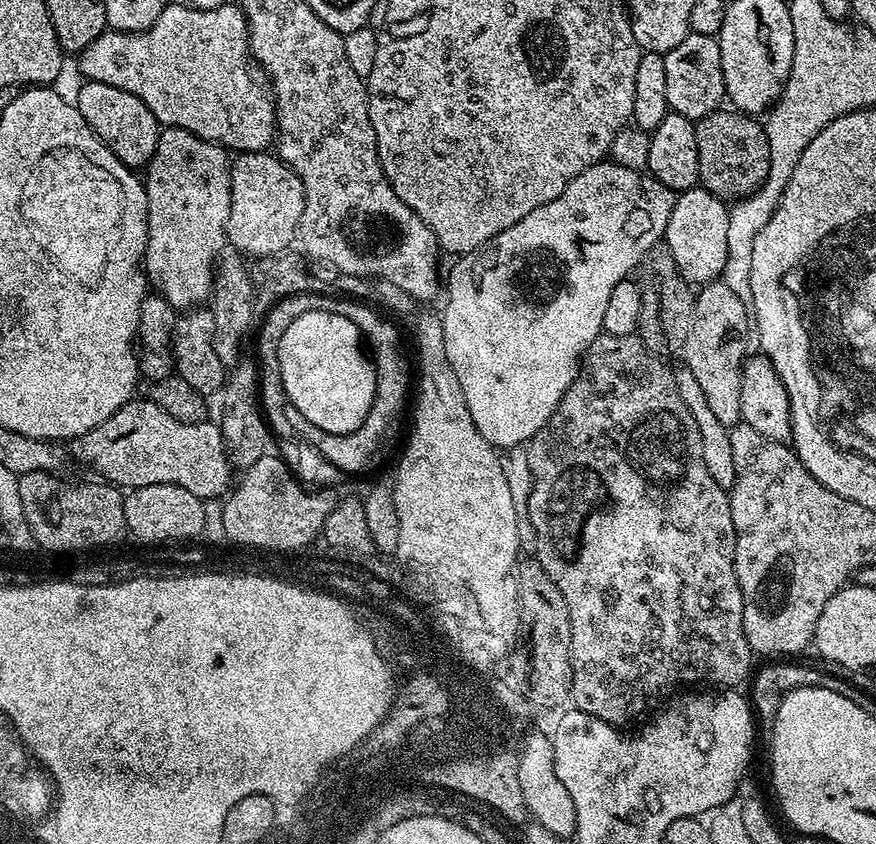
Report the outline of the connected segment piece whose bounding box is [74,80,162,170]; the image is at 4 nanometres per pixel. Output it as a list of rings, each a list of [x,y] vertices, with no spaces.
[[[84,80],[81,88],[74,95],[76,108],[86,118],[90,130],[127,168],[140,170],[147,165],[154,154],[154,146],[158,146],[158,138],[162,126],[150,114],[146,102],[142,102],[134,94],[126,90],[118,90],[118,86],[106,86],[106,82]]]

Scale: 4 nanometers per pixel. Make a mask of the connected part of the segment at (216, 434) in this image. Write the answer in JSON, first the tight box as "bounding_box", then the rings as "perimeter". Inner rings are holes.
{"bounding_box":[70,398,234,502],"perimeter":[[[133,398],[94,430],[74,437],[70,448],[100,475],[97,477],[121,490],[177,484],[208,502],[211,496],[223,497],[229,491],[234,473],[219,423],[210,421],[205,418],[197,424],[182,422],[166,414],[153,400]]]}

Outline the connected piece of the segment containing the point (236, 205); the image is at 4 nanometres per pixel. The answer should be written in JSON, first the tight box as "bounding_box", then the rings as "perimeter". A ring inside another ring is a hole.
{"bounding_box":[227,151,304,257],"perimeter":[[[271,151],[245,152],[237,155],[231,161],[232,178],[230,180],[230,218],[228,219],[227,243],[232,244],[237,253],[245,257],[251,256],[269,256],[275,257],[283,253],[284,248],[291,240],[297,239],[300,231],[300,219],[304,209],[304,187],[294,174],[294,170],[289,164],[285,164],[279,155]]]}

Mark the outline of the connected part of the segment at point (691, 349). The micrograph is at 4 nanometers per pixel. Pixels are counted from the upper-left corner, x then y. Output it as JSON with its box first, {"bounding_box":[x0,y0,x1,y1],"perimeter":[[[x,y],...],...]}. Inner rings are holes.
{"bounding_box":[682,279,750,430],"perimeter":[[[723,279],[705,284],[695,293],[690,330],[682,349],[683,367],[694,374],[710,410],[730,430],[741,423],[742,370],[746,359],[744,343],[750,340],[750,308],[724,284]]]}

